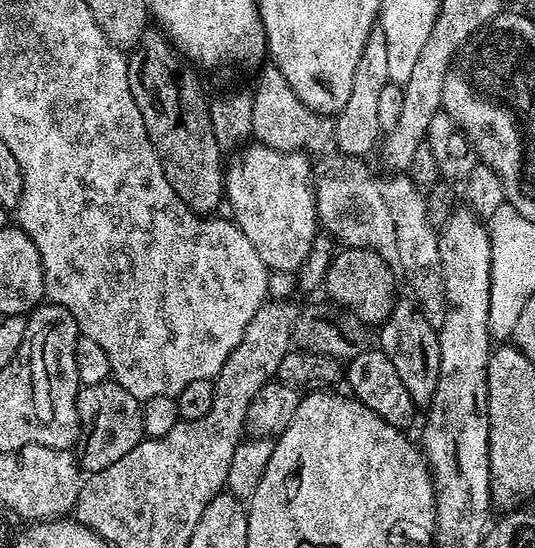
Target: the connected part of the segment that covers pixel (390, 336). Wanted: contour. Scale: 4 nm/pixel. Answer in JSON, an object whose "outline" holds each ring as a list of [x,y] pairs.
{"outline":[[[396,301],[391,315],[378,327],[377,346],[385,352],[385,356],[389,356],[389,360],[393,360],[393,368],[397,368],[397,376],[401,376],[409,396],[413,396],[416,407],[427,408],[437,392],[441,348],[436,323],[431,323],[418,309],[422,310],[414,301]]]}

